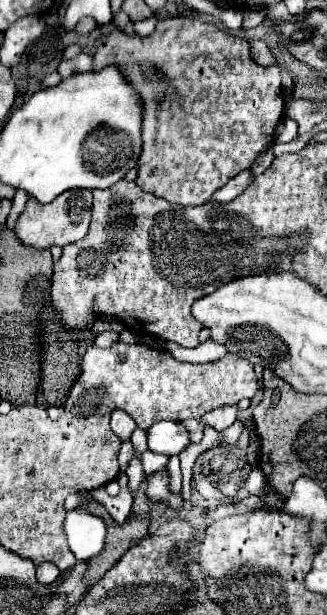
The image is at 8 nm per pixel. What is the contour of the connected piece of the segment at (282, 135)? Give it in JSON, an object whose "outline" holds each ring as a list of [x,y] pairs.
{"outline":[[[283,119],[279,125],[277,125],[277,137],[275,137],[275,143],[289,143],[293,141],[297,135],[297,123],[293,119]]]}

